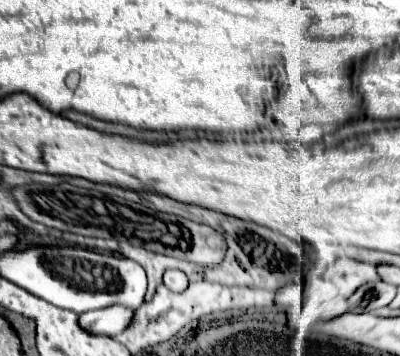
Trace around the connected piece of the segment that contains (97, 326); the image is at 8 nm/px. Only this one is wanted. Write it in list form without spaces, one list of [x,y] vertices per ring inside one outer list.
[[[112,305],[106,309],[88,311],[84,315],[78,315],[78,323],[80,327],[84,327],[84,331],[114,337],[132,323],[132,309],[122,305]]]

